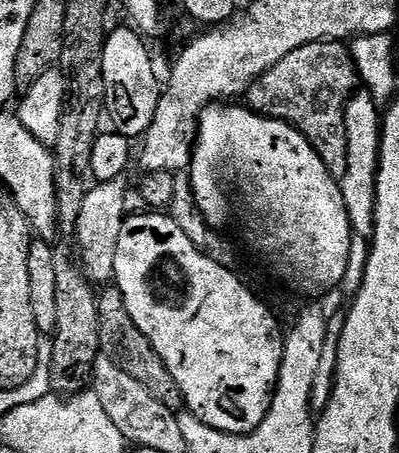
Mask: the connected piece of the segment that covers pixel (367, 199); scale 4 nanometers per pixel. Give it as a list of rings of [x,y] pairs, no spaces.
[[[359,89],[350,97],[350,103],[346,105],[344,124],[348,136],[348,172],[340,180],[342,195],[344,196],[344,208],[350,217],[350,228],[355,235],[358,234],[365,240],[374,237],[374,213],[376,212],[376,180],[378,179],[378,161],[380,160],[380,144],[382,143],[382,120],[379,103],[375,102],[373,96],[365,90]]]

